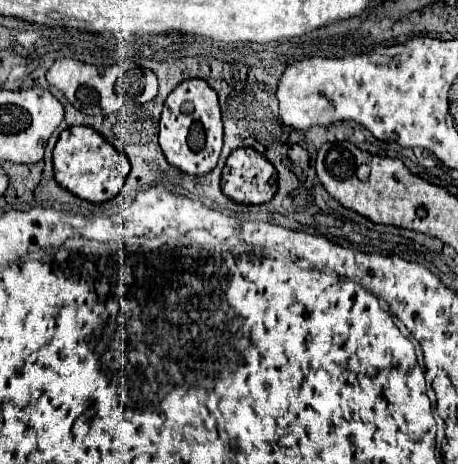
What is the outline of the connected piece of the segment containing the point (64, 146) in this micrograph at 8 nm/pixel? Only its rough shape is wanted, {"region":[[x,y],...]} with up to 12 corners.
{"region":[[90,127],[62,131],[54,177],[92,203],[122,191],[130,163]]}

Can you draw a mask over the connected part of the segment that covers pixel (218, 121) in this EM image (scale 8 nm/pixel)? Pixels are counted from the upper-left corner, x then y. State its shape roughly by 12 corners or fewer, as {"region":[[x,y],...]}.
{"region":[[180,83],[160,117],[160,147],[188,175],[222,149],[216,91]]}

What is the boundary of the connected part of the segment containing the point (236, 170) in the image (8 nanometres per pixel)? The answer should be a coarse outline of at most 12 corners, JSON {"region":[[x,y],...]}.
{"region":[[236,149],[222,191],[236,203],[266,203],[276,169],[256,149]]}

